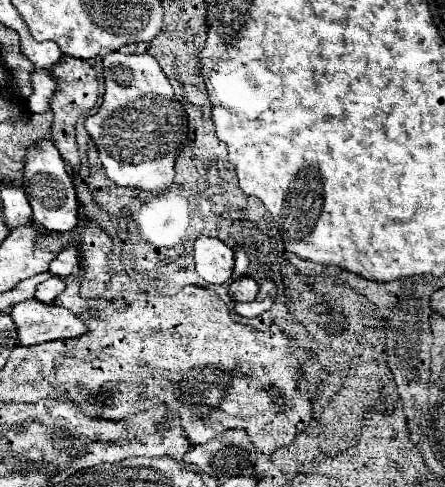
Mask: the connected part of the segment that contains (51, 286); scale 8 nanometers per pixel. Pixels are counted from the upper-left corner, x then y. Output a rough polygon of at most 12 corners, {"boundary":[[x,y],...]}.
{"boundary":[[61,278],[37,286],[35,298],[51,304],[63,290]]}

